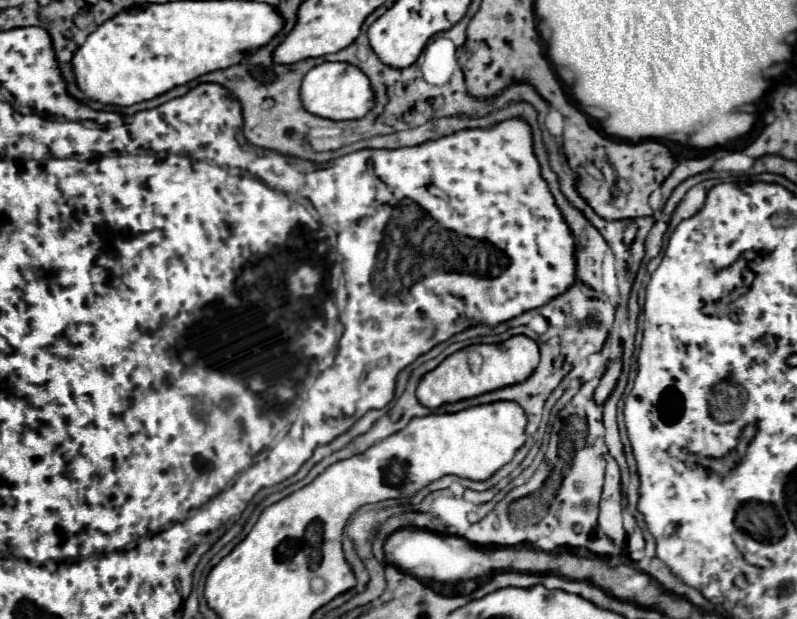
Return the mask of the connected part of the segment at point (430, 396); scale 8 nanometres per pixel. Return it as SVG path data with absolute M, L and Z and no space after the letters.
M515 335L503 343L477 345L477 353L483 357L481 369L477 373L471 371L471 367L469 367L469 361L467 361L469 351L471 349L461 349L461 351L449 355L433 371L429 371L421 377L421 381L417 385L417 399L421 405L435 409L443 403L455 403L455 401L469 399L469 397L475 397L475 395L487 393L487 391L495 391L505 385L521 383L533 373L533 369L539 363L539 347L533 339L529 339L525 335Z

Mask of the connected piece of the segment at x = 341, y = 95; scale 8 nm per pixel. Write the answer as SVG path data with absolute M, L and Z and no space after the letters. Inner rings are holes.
M321 63L305 75L301 101L303 107L317 117L333 121L363 119L373 109L373 87L369 87L369 77L351 63Z

